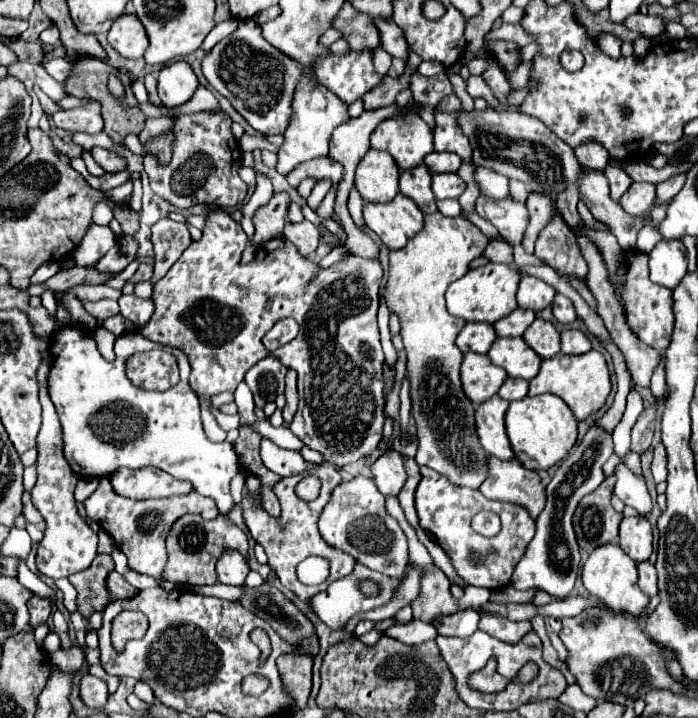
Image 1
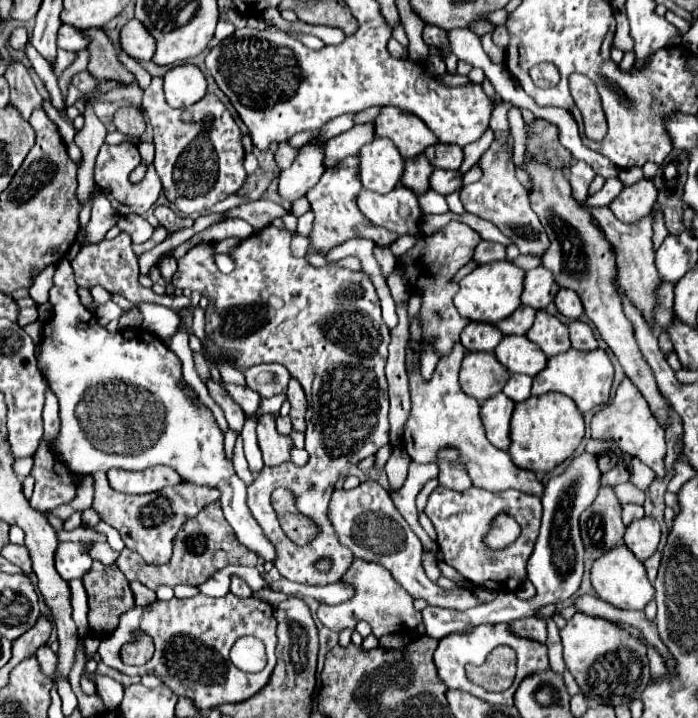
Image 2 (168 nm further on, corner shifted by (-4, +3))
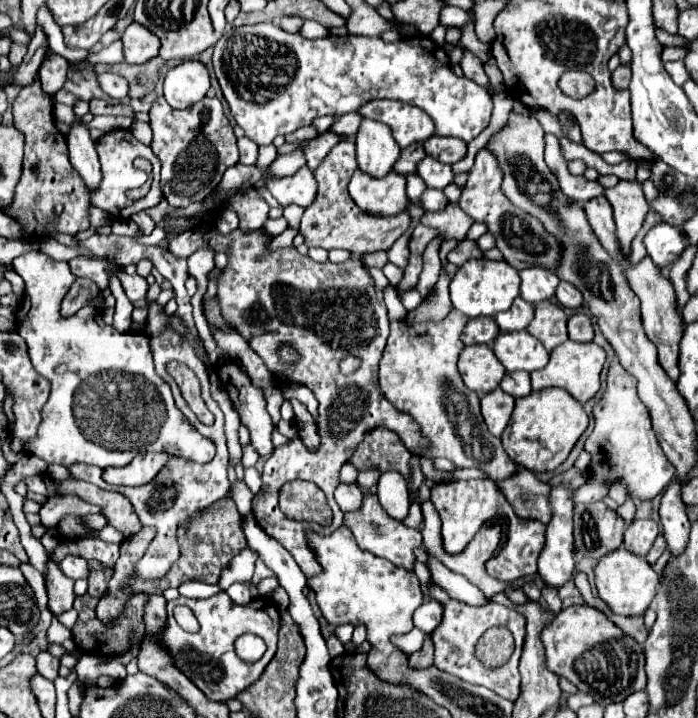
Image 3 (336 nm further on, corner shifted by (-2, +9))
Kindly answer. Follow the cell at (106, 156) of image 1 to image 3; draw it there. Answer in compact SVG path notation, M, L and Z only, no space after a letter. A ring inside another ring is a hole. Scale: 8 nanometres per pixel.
M113 130L113 132L107 132L103 134L99 140L95 140L95 146L97 146L97 154L99 154L99 160L101 160L101 172L103 172L103 180L101 180L101 186L97 192L91 194L91 204L105 210L111 218L129 218L131 214L135 212L141 212L141 210L147 210L151 206L157 206L159 200L163 198L161 194L161 188L159 188L159 158L153 154L153 150L141 142L137 142L131 134L131 130ZM141 156L141 158L147 158L151 164L153 164L153 182L151 182L151 190L145 198L141 200L129 200L125 196L125 192L129 188L137 188L141 186L145 180L147 180L147 174L139 172L133 168L133 160Z

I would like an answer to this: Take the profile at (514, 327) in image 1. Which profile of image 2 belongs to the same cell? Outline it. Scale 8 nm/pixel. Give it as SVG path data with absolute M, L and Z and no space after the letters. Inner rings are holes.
M521 304L509 318L497 322L495 326L497 326L503 334L507 334L507 336L509 336L509 334L519 336L519 334L525 334L525 332L533 326L533 320L535 320L535 308Z

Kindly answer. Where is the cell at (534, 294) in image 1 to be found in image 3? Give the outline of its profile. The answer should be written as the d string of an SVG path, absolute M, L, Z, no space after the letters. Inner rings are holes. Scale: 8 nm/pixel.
M531 266L519 272L521 276L521 298L537 304L543 300L551 300L555 296L555 288L559 284L559 278L541 266Z

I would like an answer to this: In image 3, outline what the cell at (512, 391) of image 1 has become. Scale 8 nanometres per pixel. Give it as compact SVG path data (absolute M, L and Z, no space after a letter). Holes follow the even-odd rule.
M507 372L501 380L501 388L511 394L513 398L527 396L531 392L531 382L527 372Z

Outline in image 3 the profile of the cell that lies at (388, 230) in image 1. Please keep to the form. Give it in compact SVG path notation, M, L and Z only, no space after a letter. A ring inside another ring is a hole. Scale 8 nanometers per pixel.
M357 170L349 182L349 194L355 204L367 212L377 216L397 216L407 210L407 182L405 176L391 170L385 178L369 178Z

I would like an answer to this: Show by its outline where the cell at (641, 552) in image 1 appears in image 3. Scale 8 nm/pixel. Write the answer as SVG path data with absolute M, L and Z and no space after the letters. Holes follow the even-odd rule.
M647 518L647 520L633 520L627 530L625 530L625 542L623 546L637 554L637 556L645 556L649 552L649 548L653 546L655 538L659 534L659 526L655 520Z

